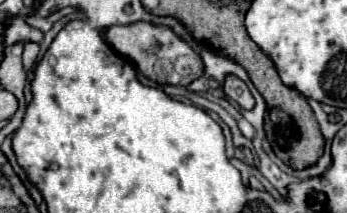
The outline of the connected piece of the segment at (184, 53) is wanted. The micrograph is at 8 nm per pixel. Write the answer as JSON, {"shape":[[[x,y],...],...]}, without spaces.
{"shape":[[[137,22],[129,26],[113,26],[107,30],[107,42],[129,58],[139,72],[143,72],[145,78],[159,82],[159,84],[171,84],[171,86],[189,86],[193,80],[197,80],[203,74],[203,62],[197,52],[189,48],[179,36],[175,36],[165,26],[153,26],[149,22]]]}

